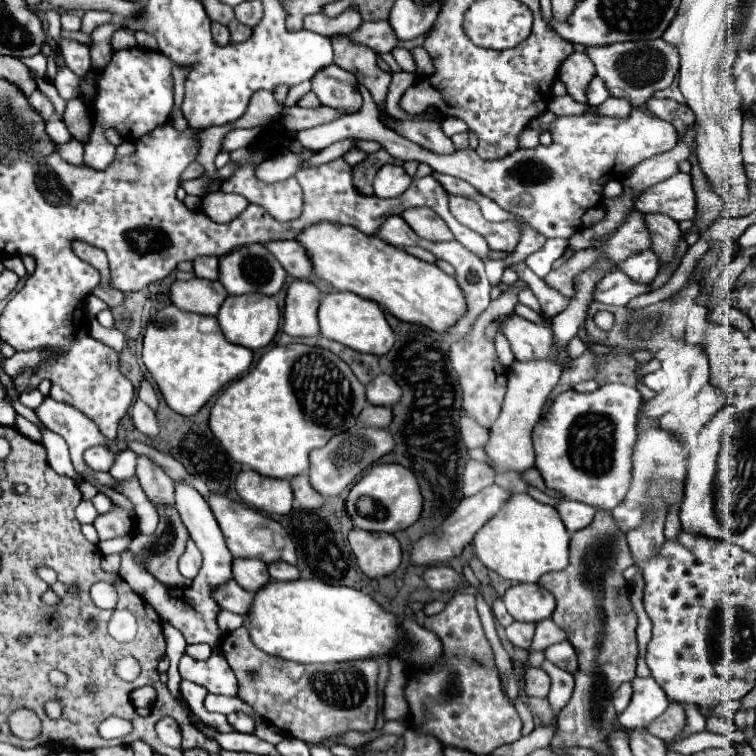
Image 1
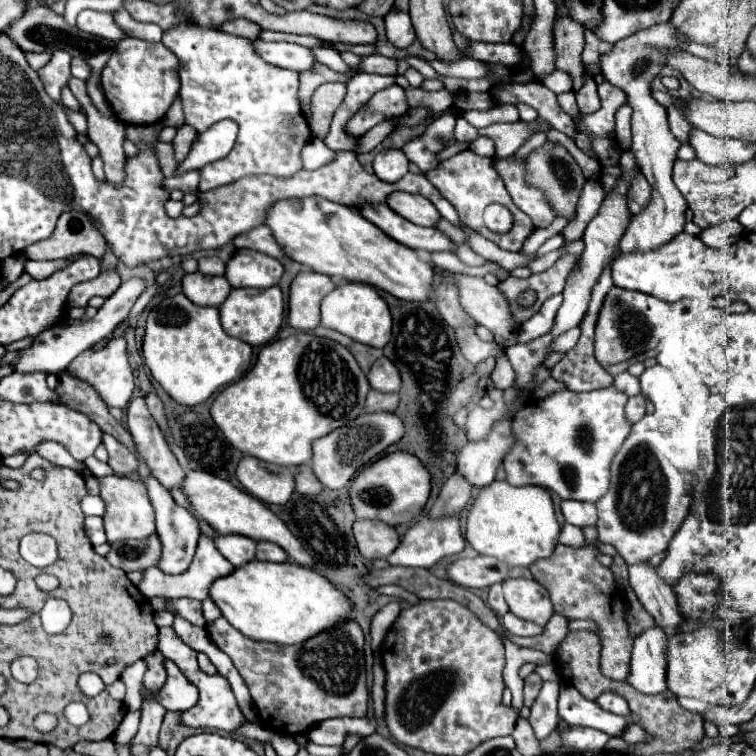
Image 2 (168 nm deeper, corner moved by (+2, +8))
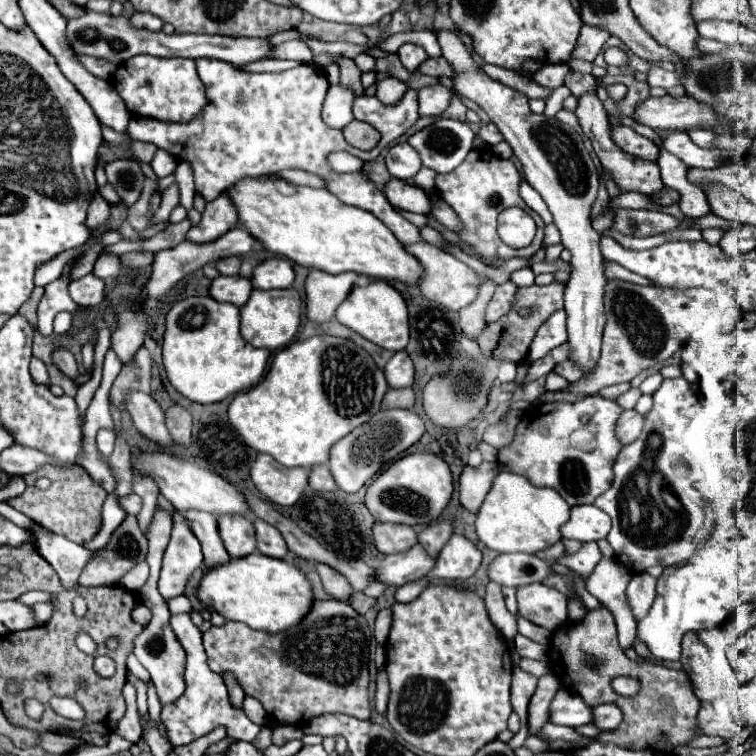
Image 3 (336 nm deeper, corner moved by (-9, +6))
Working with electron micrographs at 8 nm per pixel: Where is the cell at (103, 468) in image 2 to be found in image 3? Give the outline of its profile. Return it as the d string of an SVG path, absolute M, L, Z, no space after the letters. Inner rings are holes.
M99 428L99 432L97 432L97 446L99 446L99 452L105 458L111 456L113 444L115 444L115 432L113 430L107 430L107 428Z

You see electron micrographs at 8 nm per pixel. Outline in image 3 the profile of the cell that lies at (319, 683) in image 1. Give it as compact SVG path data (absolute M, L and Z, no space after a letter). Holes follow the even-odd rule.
M315 600L307 618L285 630L283 634L263 634L263 630L251 630L241 622L227 622L225 626L211 626L203 634L207 652L207 664L215 674L233 674L247 696L253 696L263 704L267 714L277 722L289 722L301 726L313 716L321 714L347 714L359 720L369 720L369 670L363 656L367 654L369 626L367 620L357 614L351 604L339 600Z

